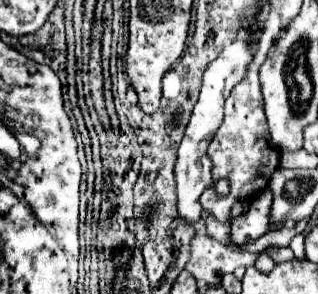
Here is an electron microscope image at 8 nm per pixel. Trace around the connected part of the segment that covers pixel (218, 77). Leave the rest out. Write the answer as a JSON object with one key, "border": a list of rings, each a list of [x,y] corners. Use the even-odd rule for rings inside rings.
{"border":[[[252,31],[242,33],[236,41],[232,41],[230,45],[224,47],[222,55],[218,59],[214,59],[206,71],[204,71],[204,83],[202,83],[202,91],[200,91],[200,99],[192,111],[190,123],[186,125],[186,133],[184,139],[178,147],[178,161],[176,161],[176,183],[178,183],[178,213],[184,221],[194,223],[200,219],[202,215],[202,205],[200,205],[200,195],[202,191],[212,183],[212,161],[206,155],[208,143],[212,141],[216,129],[222,123],[222,109],[224,109],[224,101],[230,95],[232,87],[236,83],[240,83],[240,77],[244,77],[244,71],[248,67],[248,63],[252,61]]]}

